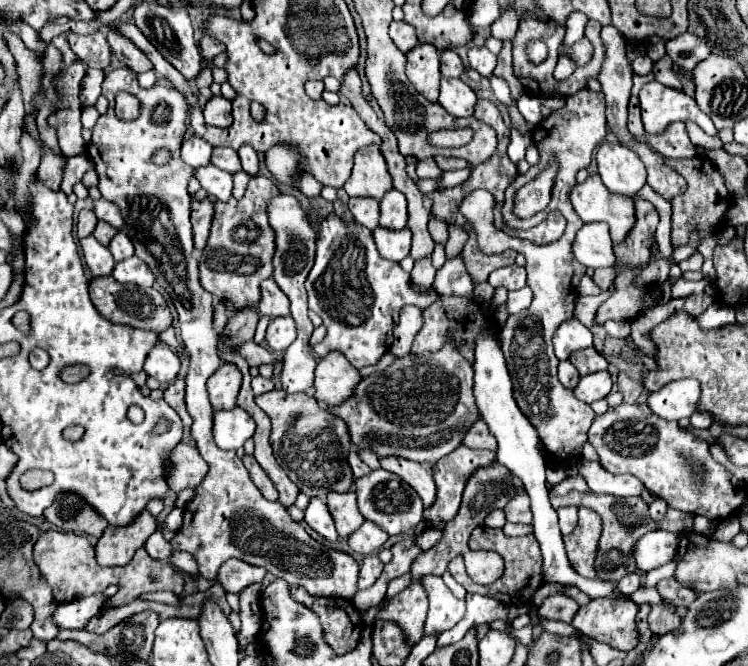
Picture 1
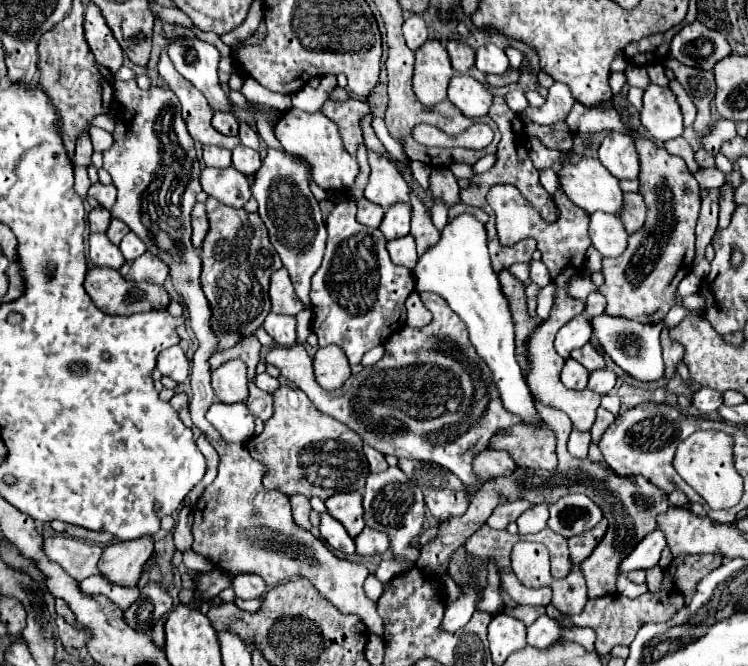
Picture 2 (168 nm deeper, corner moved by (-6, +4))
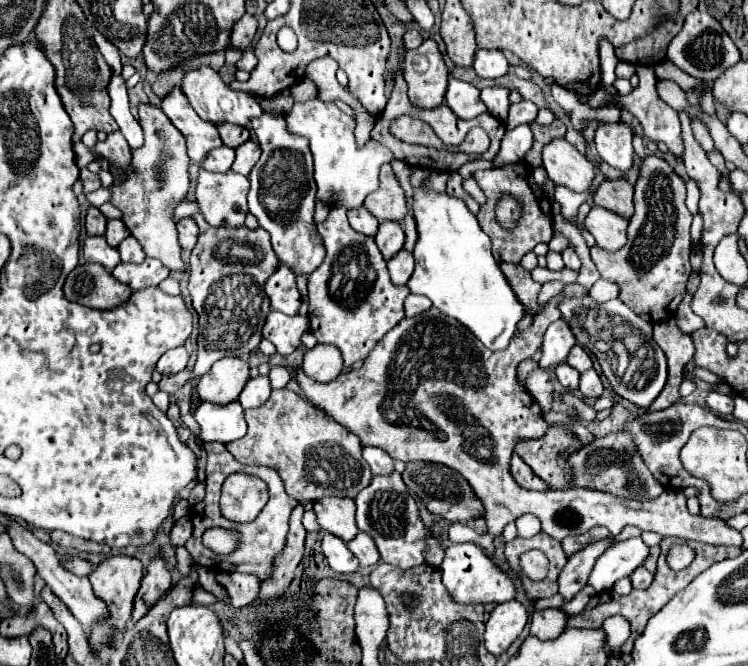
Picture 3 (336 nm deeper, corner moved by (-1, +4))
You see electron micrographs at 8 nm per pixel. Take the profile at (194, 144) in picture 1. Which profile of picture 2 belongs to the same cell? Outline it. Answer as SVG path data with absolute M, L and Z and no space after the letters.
M202 146L204 150L204 164L214 166L214 168L226 168L232 164L230 150L220 148L220 146Z

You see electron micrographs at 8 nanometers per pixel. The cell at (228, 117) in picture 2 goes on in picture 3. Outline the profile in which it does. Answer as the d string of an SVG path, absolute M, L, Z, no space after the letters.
M223 124L223 126L217 126L217 128L219 128L219 134L221 134L223 144L227 144L229 148L237 148L237 146L241 146L241 144L247 142L249 136L251 136L251 132L249 132L245 126Z

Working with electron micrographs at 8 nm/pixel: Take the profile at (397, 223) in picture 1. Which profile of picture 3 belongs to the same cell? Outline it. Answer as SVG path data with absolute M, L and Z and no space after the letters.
M383 222L379 226L375 242L377 242L383 258L391 260L403 248L403 242L405 242L405 234L403 234L399 222Z

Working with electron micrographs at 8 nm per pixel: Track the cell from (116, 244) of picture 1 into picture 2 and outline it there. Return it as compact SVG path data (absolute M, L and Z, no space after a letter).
M128 232L120 242L120 250L126 260L134 260L146 252L146 246L144 246L144 242L140 242L140 238L136 238L136 234Z

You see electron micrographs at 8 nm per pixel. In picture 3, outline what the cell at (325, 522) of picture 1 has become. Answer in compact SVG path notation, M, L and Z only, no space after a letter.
M325 534L323 538L323 554L331 570L337 574L355 574L359 568L359 560L347 550L345 542L331 534Z

